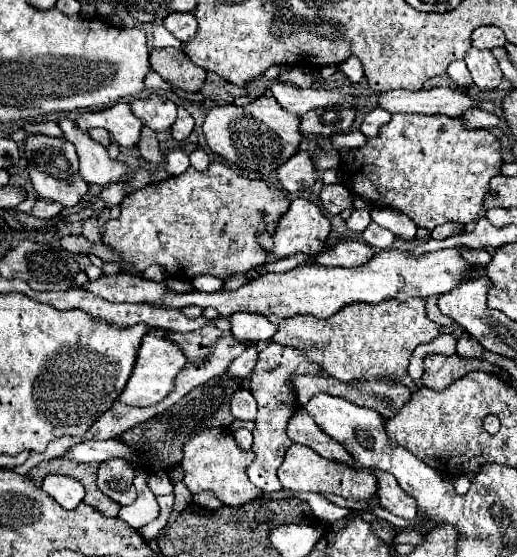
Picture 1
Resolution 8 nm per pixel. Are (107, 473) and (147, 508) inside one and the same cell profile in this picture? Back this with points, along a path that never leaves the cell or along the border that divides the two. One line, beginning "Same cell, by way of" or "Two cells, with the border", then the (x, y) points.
Two cells, with the border (121, 507), (130, 506), (130, 504), (133, 504), (136, 501), (137, 492), (136, 487), (134, 486), (135, 469)

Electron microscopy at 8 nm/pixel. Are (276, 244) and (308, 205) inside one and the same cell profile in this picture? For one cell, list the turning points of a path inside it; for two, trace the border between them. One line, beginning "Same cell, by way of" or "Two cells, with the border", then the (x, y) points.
Same cell, by way of (289, 233)

